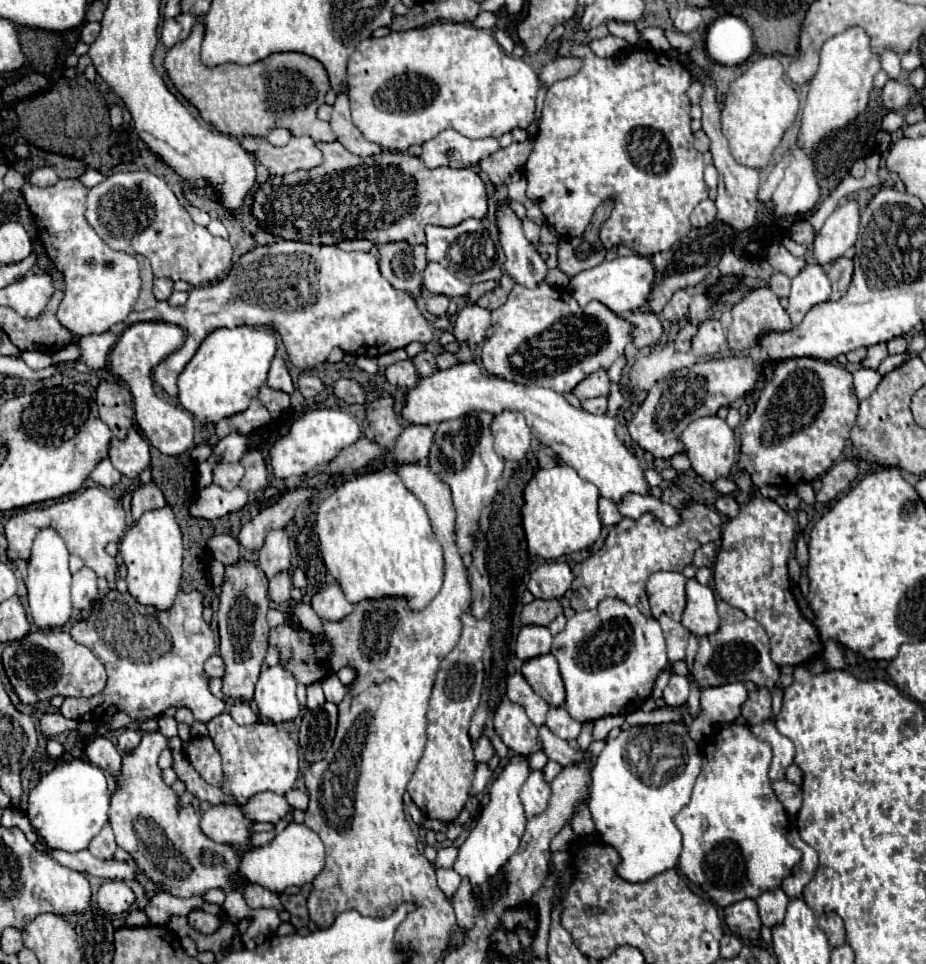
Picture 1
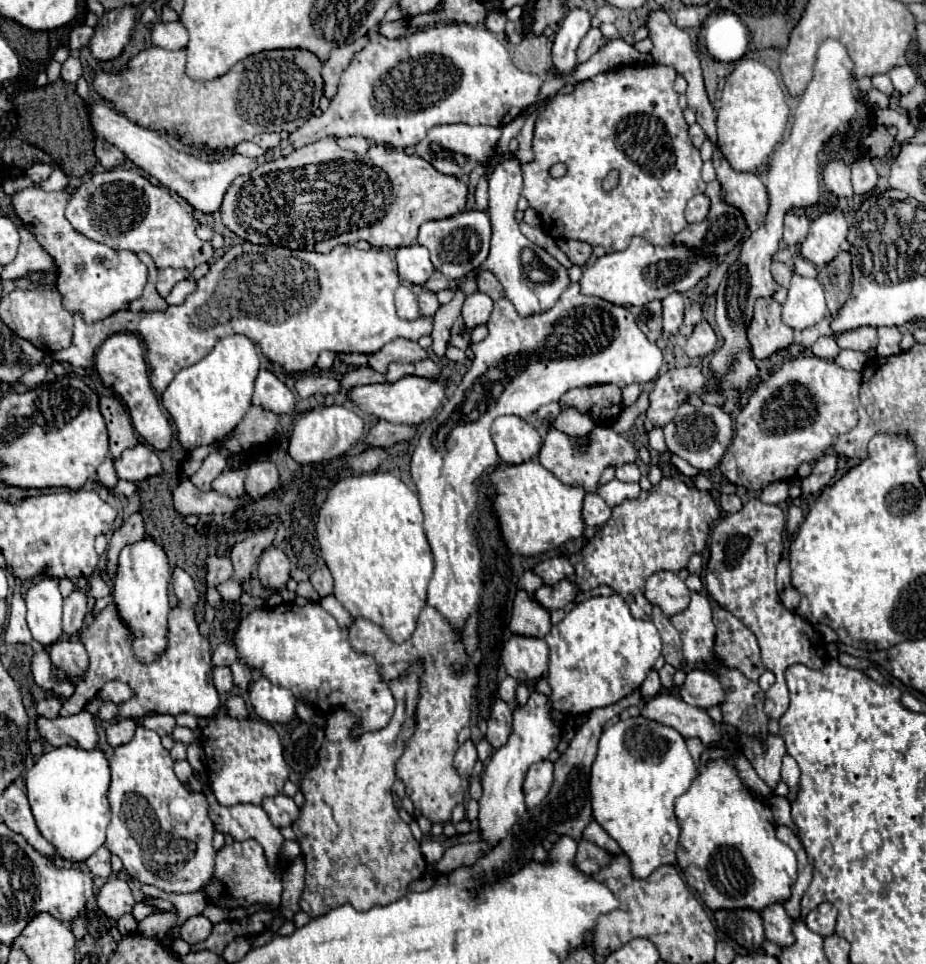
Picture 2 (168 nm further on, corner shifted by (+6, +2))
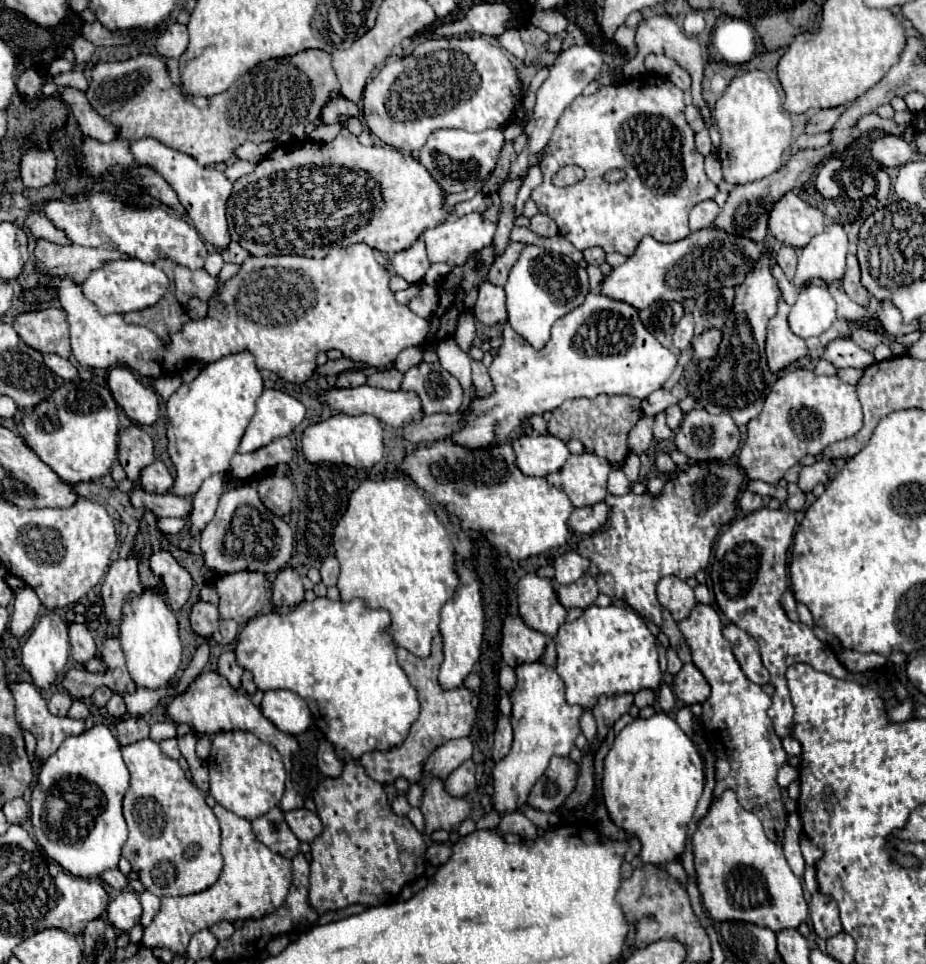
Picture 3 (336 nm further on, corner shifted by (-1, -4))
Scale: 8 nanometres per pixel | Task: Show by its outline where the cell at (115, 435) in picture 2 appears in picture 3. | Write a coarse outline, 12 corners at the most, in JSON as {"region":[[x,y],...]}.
{"region":[[120,427],[118,461],[130,481],[154,461],[150,435]]}

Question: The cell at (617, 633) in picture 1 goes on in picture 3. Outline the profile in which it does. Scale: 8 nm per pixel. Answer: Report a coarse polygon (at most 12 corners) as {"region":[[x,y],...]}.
{"region":[[630,607],[556,635],[568,705],[658,689],[658,639]]}

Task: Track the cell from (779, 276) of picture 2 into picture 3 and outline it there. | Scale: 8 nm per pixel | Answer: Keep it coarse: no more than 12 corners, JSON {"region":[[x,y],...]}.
{"region":[[792,247],[776,251],[776,263],[788,277],[794,279],[798,253]]}

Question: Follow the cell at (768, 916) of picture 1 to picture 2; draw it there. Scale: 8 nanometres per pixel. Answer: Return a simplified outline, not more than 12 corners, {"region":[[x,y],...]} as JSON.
{"region":[[783,905],[761,911],[765,937],[779,947],[795,943]]}

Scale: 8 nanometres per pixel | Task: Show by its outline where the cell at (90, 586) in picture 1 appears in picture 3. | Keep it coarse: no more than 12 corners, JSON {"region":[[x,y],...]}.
{"region":[[84,623],[70,625],[72,657],[96,657],[94,637]]}

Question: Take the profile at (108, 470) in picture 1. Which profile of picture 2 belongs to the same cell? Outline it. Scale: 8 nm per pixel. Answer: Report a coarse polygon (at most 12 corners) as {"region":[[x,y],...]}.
{"region":[[111,457],[97,469],[97,477],[105,487],[115,487],[119,479]]}

